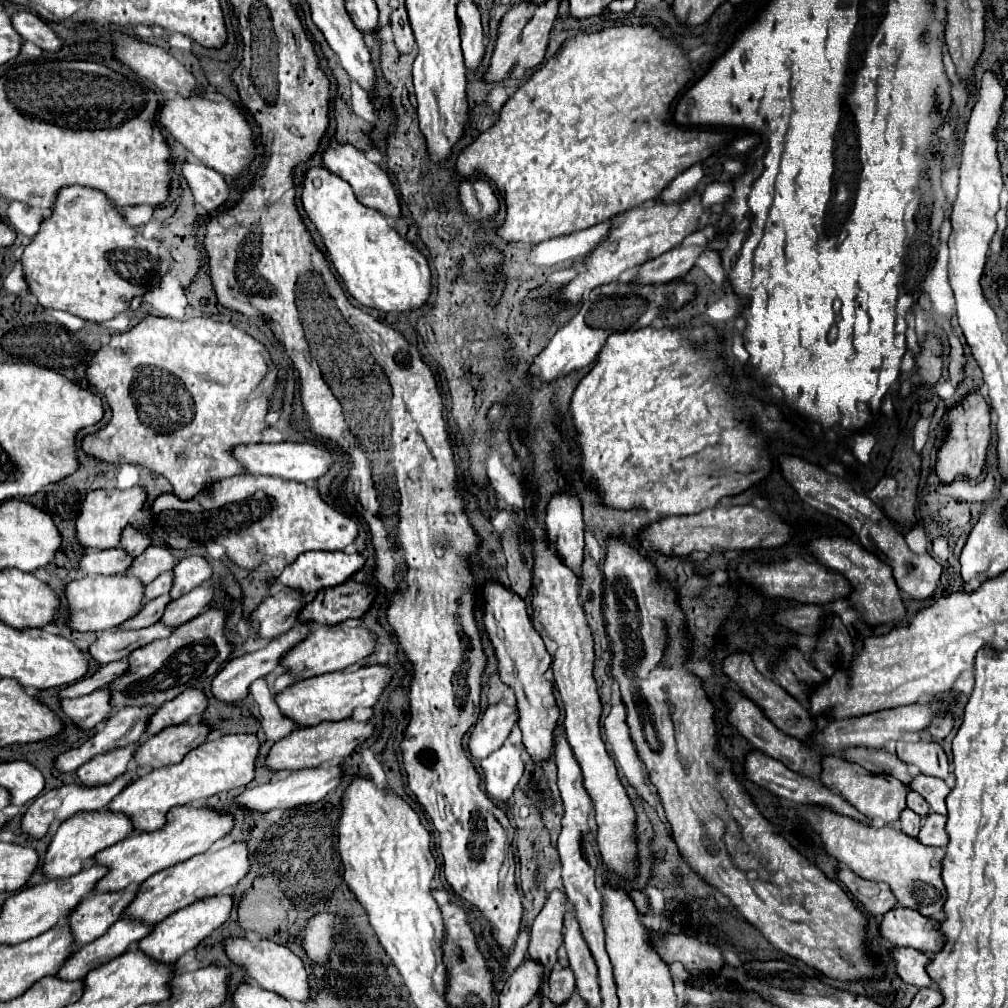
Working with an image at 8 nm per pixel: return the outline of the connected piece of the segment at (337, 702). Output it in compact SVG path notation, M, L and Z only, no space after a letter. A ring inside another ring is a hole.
M364 665L358 667L356 671L336 671L336 673L326 673L310 679L302 679L288 687L286 691L276 695L276 705L280 711L296 721L302 727L308 725L318 725L322 721L342 721L352 715L354 709L358 707L374 707L386 689L386 685L392 681L394 671L386 665Z

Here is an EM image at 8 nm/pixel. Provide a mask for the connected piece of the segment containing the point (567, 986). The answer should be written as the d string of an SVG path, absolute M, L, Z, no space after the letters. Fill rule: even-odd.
M570 969L550 973L550 981L546 983L544 995L550 997L554 1005L564 1005L570 999L572 991L574 991L574 975Z

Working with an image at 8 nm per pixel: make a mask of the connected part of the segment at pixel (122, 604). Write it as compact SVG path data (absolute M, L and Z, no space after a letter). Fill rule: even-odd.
M96 575L72 581L66 587L66 599L70 603L70 627L76 631L106 631L122 625L124 621L136 617L146 605L144 585L132 575Z

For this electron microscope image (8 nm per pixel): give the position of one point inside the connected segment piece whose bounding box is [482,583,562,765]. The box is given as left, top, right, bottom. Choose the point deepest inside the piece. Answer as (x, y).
(523, 660)

